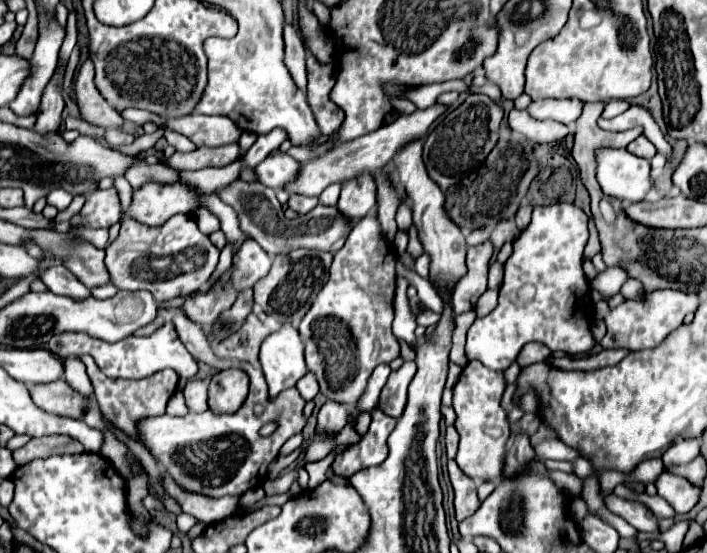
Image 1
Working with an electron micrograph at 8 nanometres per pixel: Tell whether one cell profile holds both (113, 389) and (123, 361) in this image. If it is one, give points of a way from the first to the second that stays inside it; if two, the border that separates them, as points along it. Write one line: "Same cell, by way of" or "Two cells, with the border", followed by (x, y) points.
Two cells, with the border (81, 359), (83, 356), (92, 357), (95, 365), (98, 365), (98, 368), (111, 379), (138, 381), (149, 378), (163, 369), (172, 369), (179, 377)

